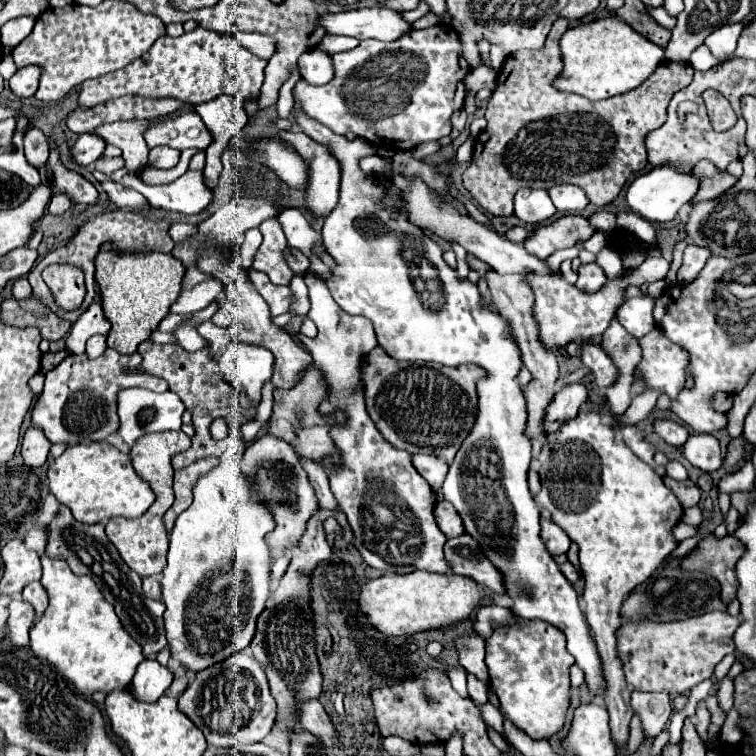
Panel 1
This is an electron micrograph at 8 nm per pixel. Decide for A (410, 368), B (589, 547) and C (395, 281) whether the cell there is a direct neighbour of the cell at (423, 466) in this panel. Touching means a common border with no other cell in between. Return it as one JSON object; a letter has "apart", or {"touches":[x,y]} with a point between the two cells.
{"A":{"touches":[433,455]},"B":"apart","C":{"touches":[445,477]}}

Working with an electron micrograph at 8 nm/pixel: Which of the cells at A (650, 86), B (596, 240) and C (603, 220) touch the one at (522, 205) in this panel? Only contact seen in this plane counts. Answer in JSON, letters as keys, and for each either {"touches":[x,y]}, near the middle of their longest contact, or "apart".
{"A":{"touches":[526,187]},"B":"apart","C":"apart"}

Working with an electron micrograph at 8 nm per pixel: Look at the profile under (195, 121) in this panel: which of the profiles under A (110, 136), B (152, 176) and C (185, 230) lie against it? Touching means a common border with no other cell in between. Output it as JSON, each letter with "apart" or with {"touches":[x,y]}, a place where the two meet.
{"A":{"touches":[143,135]},"B":{"touches":[189,148]},"C":"apart"}

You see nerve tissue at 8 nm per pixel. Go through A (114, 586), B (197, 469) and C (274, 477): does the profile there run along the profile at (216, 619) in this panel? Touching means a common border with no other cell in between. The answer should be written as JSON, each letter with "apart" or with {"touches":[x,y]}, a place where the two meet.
{"A":{"touches":[164,622]},"B":{"touches":[192,495]},"C":{"touches":[265,504]}}

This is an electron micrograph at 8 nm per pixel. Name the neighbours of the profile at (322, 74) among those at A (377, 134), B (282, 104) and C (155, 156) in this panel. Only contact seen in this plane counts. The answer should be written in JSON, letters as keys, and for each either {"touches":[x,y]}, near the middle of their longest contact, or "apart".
{"A":{"touches":[325,83]},"B":{"touches":[299,72]},"C":"apart"}

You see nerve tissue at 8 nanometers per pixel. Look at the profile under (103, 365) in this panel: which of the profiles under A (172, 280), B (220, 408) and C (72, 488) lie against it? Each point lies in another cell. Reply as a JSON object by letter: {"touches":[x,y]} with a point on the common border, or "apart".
{"A":{"touches":[120,352]},"B":{"touches":[149,373]},"C":{"touches":[86,442]}}

